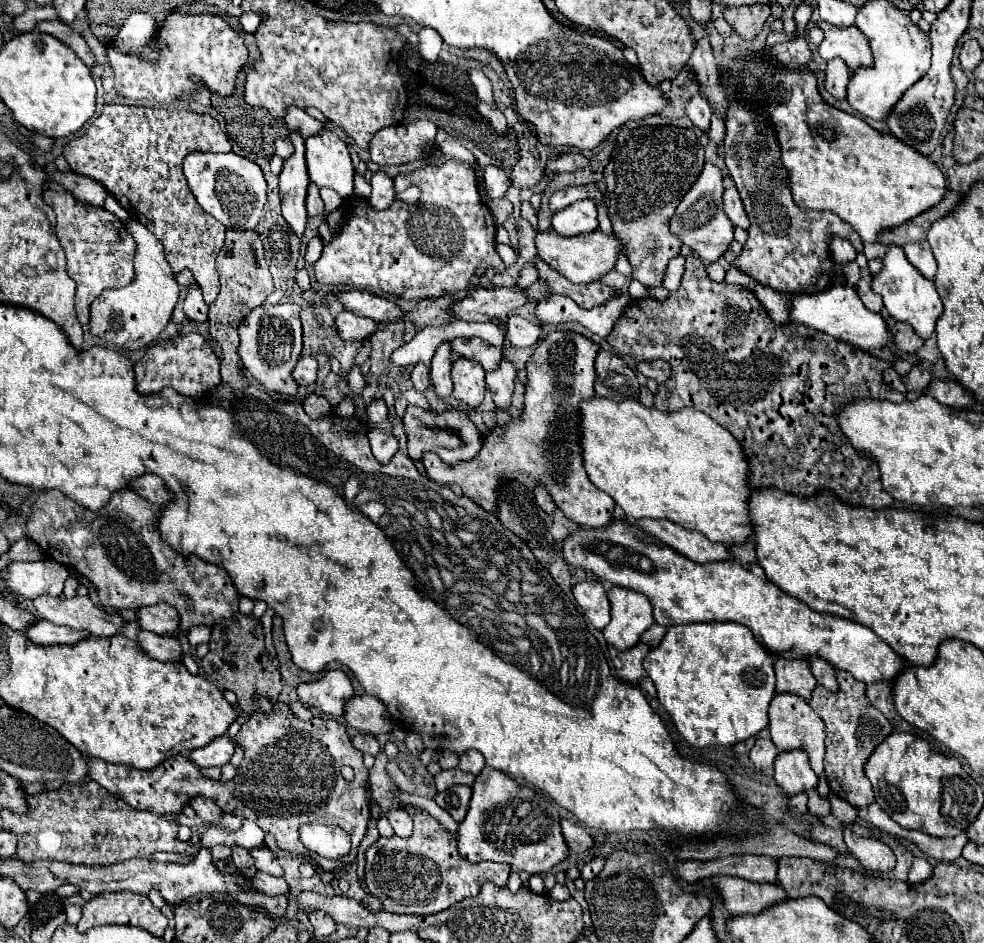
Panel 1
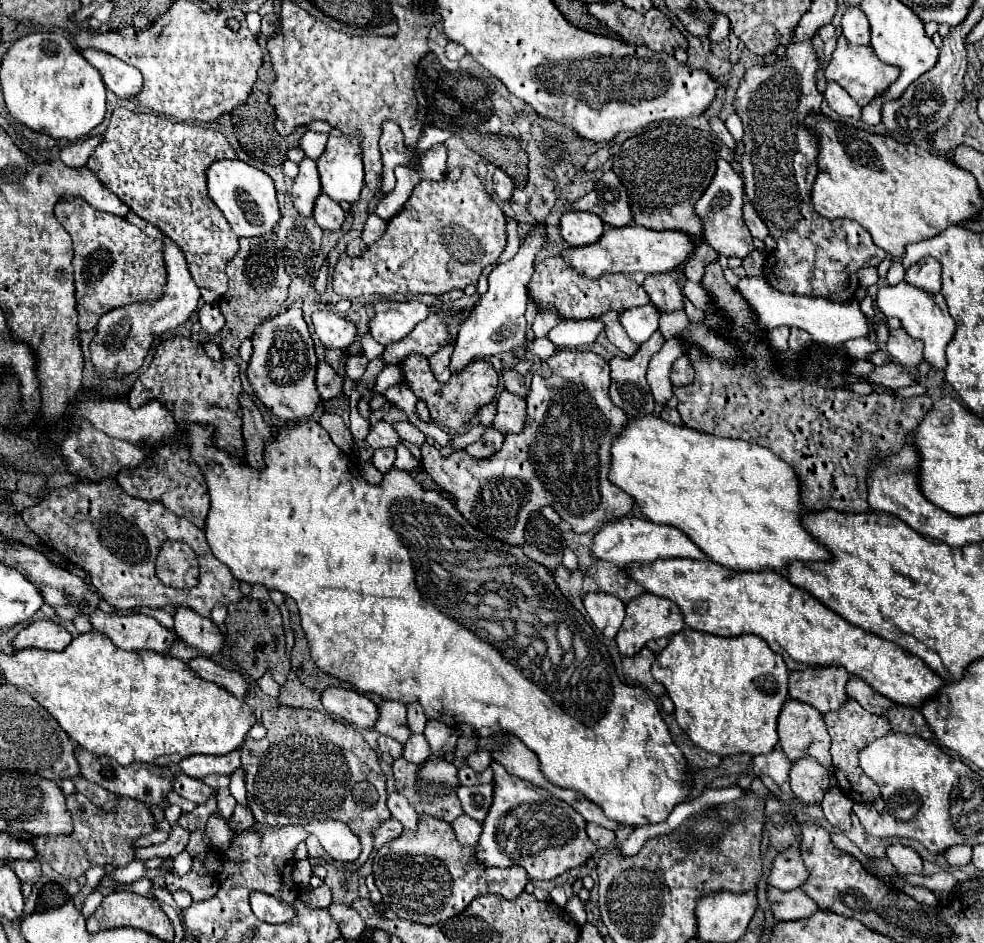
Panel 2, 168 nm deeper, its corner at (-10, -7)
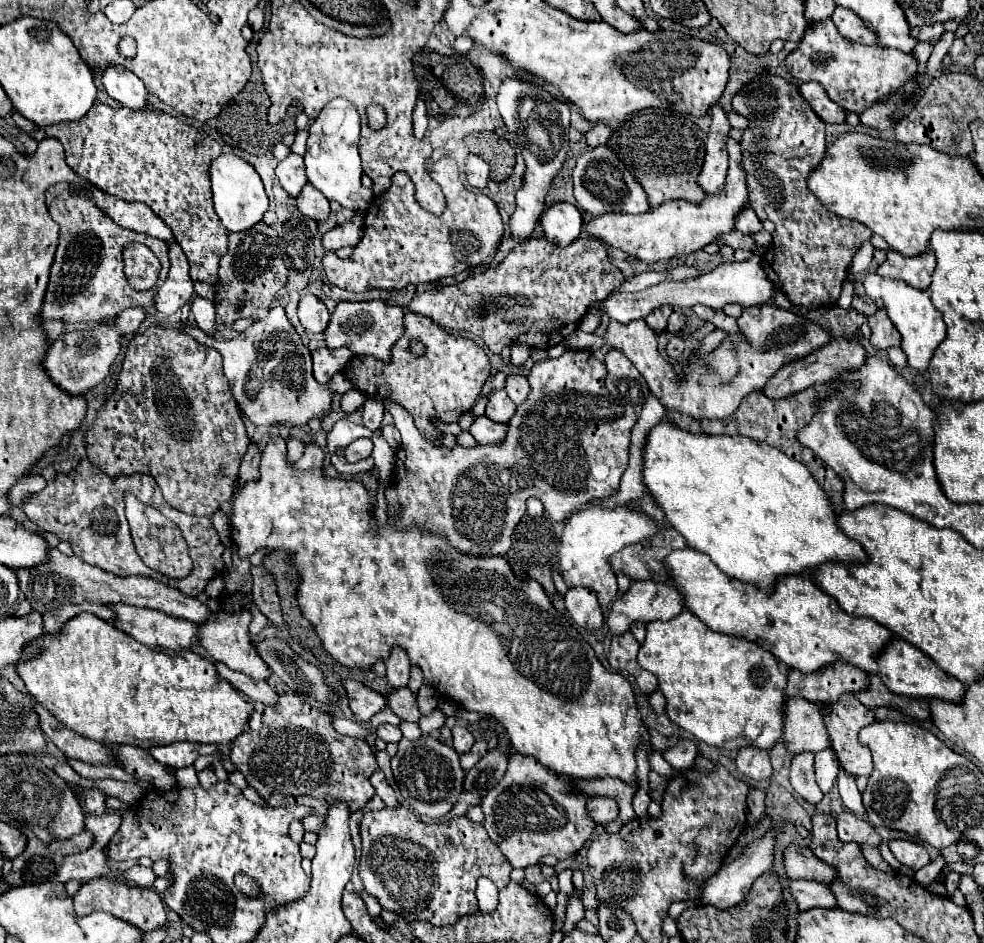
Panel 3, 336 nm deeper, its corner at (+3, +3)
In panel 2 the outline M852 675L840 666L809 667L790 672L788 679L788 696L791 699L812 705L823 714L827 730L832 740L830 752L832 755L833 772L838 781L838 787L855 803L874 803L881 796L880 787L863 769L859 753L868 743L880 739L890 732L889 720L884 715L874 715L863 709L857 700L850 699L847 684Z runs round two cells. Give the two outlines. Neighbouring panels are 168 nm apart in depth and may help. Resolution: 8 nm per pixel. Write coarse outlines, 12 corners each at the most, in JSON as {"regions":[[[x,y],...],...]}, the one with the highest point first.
{"regions":[[[840,666],[790,672],[788,696],[822,714],[850,700]],[[847,700],[823,718],[838,787],[874,803],[880,787],[859,753],[890,732],[889,720]]]}

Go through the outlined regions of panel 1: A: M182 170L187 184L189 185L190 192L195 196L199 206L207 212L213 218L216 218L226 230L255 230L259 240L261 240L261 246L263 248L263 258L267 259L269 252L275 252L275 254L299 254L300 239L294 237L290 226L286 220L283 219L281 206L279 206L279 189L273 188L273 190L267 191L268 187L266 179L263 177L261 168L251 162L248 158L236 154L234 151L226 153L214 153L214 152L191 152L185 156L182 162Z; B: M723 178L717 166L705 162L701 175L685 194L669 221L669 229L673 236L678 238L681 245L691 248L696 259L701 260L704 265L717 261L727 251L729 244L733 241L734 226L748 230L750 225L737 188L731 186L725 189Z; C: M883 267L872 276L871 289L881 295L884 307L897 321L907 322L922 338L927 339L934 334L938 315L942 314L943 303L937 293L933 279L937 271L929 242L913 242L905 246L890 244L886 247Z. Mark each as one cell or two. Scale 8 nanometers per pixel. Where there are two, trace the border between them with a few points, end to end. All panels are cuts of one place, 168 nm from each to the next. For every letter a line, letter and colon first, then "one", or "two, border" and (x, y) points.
A: two, border (267, 191), (263, 206), (264, 212), (254, 228)
B: two, border (726, 189), (721, 197), (722, 210), (734, 225)
C: two, border (903, 247), (902, 250), (906, 259), (918, 271), (932, 280)

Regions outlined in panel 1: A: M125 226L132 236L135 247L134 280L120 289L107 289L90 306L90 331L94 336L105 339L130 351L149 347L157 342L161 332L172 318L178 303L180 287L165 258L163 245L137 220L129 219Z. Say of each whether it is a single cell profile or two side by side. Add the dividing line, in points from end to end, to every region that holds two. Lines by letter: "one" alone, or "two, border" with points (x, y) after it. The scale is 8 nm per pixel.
A: one

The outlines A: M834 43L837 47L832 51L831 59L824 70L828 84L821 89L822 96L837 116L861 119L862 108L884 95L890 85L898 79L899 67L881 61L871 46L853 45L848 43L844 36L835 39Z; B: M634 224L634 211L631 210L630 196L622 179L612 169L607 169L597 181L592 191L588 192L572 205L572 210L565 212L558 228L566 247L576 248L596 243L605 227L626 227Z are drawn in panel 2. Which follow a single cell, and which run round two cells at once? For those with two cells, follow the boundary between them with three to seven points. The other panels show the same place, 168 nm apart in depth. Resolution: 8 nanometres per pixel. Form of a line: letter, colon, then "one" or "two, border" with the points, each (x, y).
A: two, border (828, 84), (832, 81), (836, 82), (862, 107)
B: two, border (572, 210), (587, 210), (593, 213), (605, 226)

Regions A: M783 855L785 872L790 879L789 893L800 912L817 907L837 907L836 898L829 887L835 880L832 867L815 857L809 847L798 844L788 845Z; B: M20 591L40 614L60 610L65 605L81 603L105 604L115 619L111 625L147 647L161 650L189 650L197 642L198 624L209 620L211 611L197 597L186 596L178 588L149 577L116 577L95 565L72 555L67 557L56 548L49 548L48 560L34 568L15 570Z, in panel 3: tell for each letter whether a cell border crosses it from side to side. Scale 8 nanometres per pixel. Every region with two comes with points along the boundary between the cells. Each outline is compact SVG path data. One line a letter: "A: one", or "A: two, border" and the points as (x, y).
A: two, border (790, 880), (811, 879), (828, 886)
B: two, border (108, 605), (126, 603), (154, 608), (197, 624)

